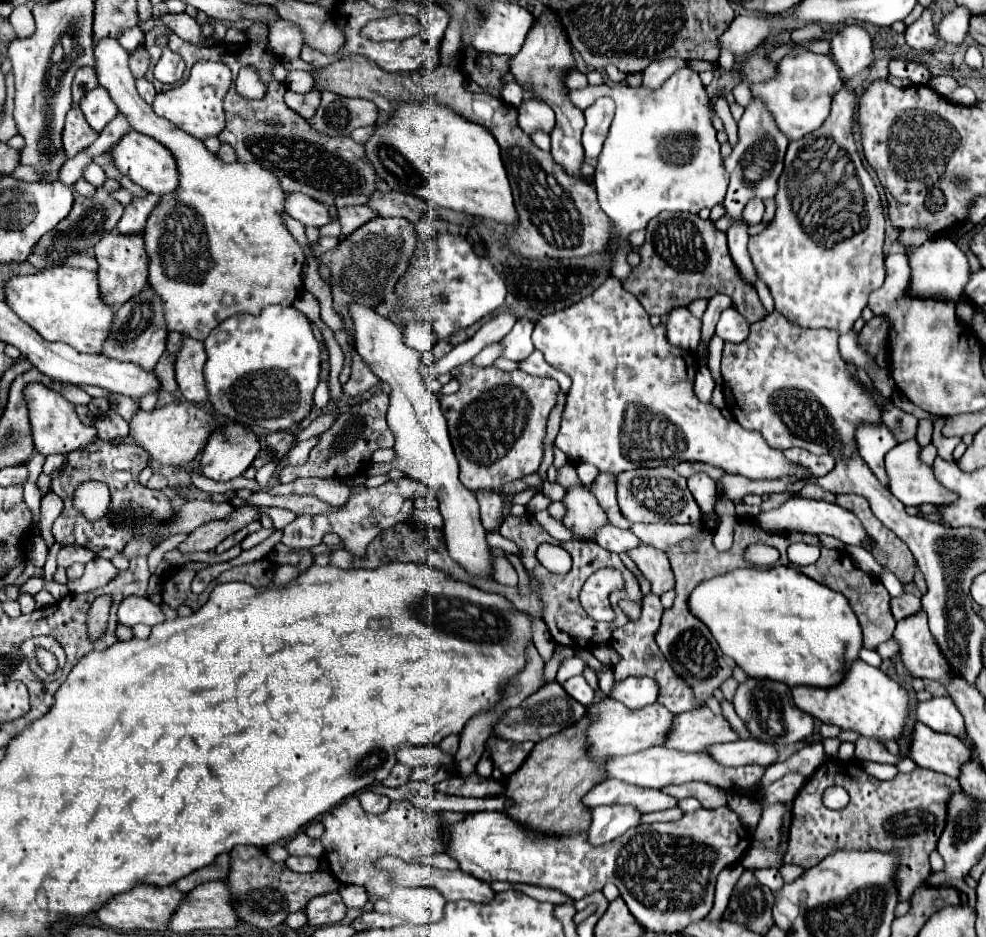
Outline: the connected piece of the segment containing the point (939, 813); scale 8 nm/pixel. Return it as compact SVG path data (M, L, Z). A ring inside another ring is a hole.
M828 759L808 777L806 785L794 799L788 853L784 863L810 869L838 849L888 851L902 859L894 873L894 883L898 887L898 901L908 901L914 889L920 887L930 875L928 855L936 849L946 825L950 797L958 791L962 791L958 779L922 767L916 767L912 773L898 773L890 781L880 781L866 775L856 759ZM830 785L840 785L850 795L850 803L840 811L826 809L822 803L822 791Z

